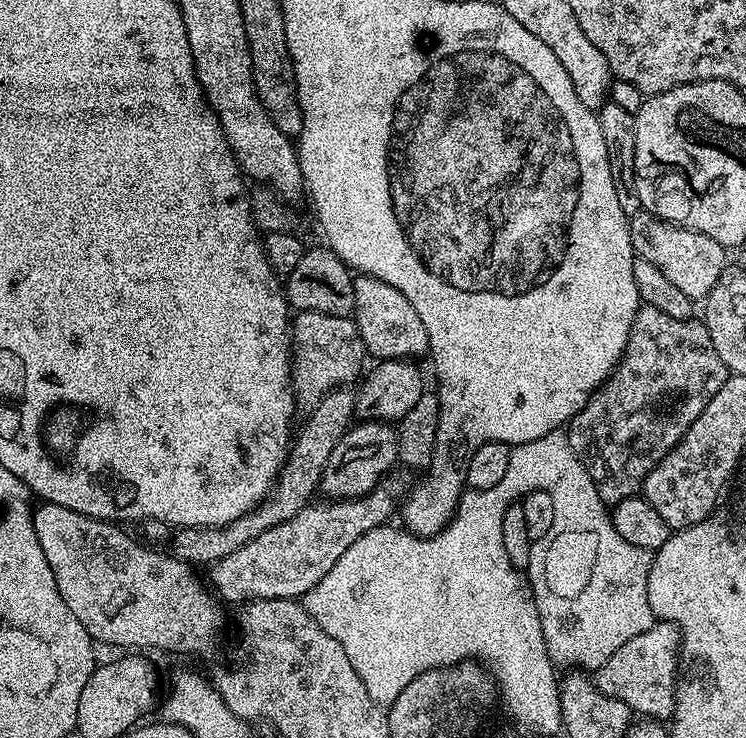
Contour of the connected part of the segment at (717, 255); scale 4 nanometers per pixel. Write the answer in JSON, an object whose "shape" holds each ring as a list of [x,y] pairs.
{"shape":[[[643,210],[629,219],[628,229],[632,251],[637,256],[646,258],[646,262],[654,262],[654,266],[658,266],[658,270],[662,270],[662,274],[666,274],[666,278],[670,278],[670,282],[674,282],[674,286],[678,286],[678,290],[682,290],[682,294],[694,302],[708,297],[725,270],[726,249],[714,242],[714,238],[706,238],[706,234],[680,228],[677,224],[668,224]]]}

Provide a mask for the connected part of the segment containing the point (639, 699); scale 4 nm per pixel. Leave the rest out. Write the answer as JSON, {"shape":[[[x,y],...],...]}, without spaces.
{"shape":[[[662,620],[656,622],[645,633],[638,634],[638,638],[630,638],[624,646],[615,650],[609,661],[602,662],[602,666],[595,669],[594,683],[602,694],[610,698],[618,698],[618,702],[626,702],[626,706],[630,706],[633,713],[657,722],[668,722],[671,721],[672,712],[676,708],[676,682],[679,666],[680,632],[676,629],[676,625],[668,620]]]}

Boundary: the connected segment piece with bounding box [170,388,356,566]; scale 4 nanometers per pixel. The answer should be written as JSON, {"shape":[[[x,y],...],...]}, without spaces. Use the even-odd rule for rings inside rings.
{"shape":[[[348,388],[328,392],[312,409],[312,414],[304,425],[299,425],[290,444],[288,459],[285,461],[280,475],[277,476],[268,497],[257,508],[247,512],[242,518],[224,524],[220,528],[182,528],[173,531],[171,555],[185,560],[193,566],[210,566],[215,560],[226,558],[226,554],[234,554],[246,542],[258,538],[266,530],[294,518],[317,495],[320,479],[326,470],[326,462],[330,462],[330,450],[338,446],[338,442],[351,427],[355,417],[355,393]]]}

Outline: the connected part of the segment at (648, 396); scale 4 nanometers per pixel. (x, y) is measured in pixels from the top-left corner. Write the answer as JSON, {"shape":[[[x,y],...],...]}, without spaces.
{"shape":[[[649,304],[643,305],[637,310],[630,330],[630,338],[626,342],[624,355],[621,356],[619,364],[612,371],[611,376],[593,392],[591,398],[586,402],[586,406],[582,406],[582,410],[578,414],[574,414],[574,418],[566,425],[569,444],[573,448],[574,454],[577,455],[582,466],[589,472],[590,478],[596,483],[598,494],[601,495],[606,505],[615,506],[619,500],[635,496],[643,489],[644,479],[650,474],[650,470],[654,470],[654,466],[658,466],[658,462],[662,462],[662,458],[666,458],[670,449],[678,446],[678,442],[684,437],[686,430],[690,430],[690,426],[698,418],[698,414],[702,414],[702,410],[706,410],[706,402],[710,402],[710,398],[714,398],[714,394],[718,394],[718,390],[722,390],[729,375],[729,370],[722,362],[722,358],[718,358],[718,350],[714,350],[714,342],[710,342],[710,330],[706,330],[706,326],[699,319],[672,318],[670,314],[662,314],[662,310],[654,310],[654,306]]]}

